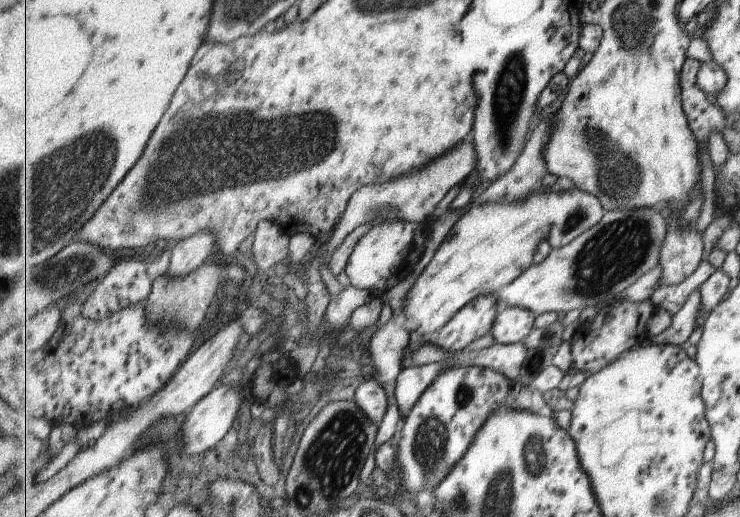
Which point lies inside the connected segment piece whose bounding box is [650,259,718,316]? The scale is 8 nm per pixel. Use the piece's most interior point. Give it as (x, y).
(672, 298)

